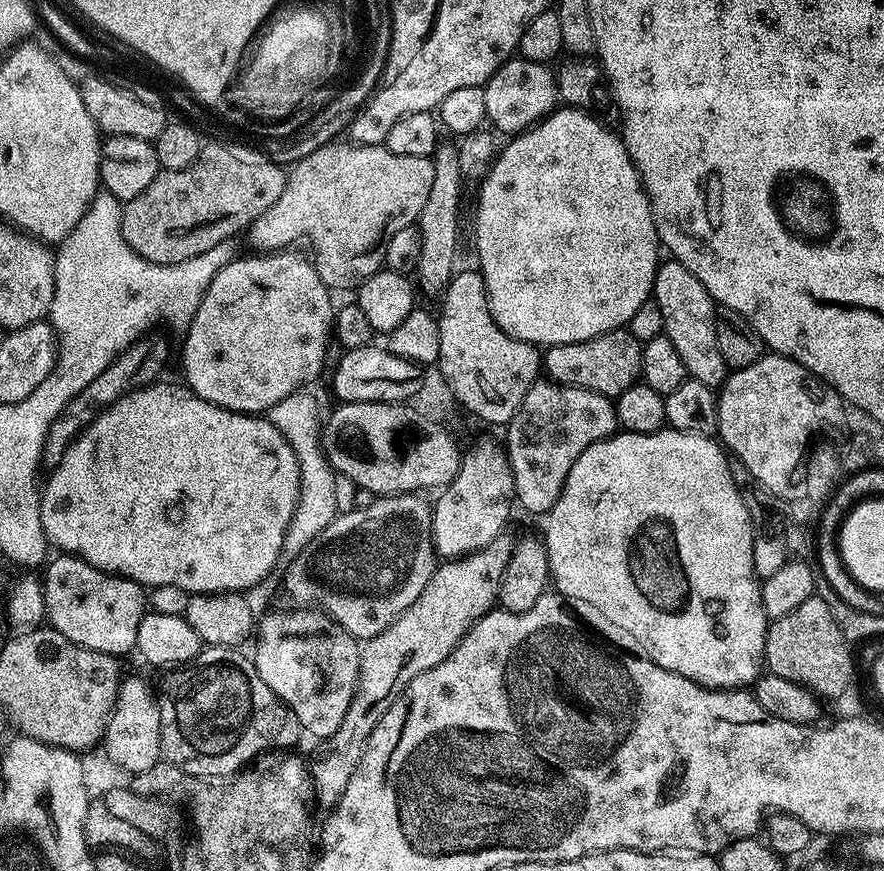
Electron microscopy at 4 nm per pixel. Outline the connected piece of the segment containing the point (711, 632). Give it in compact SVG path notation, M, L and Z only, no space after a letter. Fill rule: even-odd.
M665 426L659 432L650 434L620 430L607 436L605 440L594 442L594 446L582 450L582 454L578 454L578 458L570 466L570 474L566 474L566 482L562 486L562 494L546 514L547 520L548 525L542 531L542 539L548 548L548 571L555 591L569 601L581 600L582 603L589 604L602 619L609 620L614 627L633 636L644 647L643 655L647 659L682 678L690 678L703 688L740 690L751 685L761 675L770 618L764 612L760 584L752 571L752 523L734 486L729 457L713 437L676 432Z

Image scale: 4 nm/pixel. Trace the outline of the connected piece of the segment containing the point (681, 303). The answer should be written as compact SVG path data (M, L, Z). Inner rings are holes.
M670 258L657 267L651 299L656 301L658 310L662 310L664 335L668 336L670 343L678 349L678 355L682 357L682 366L686 366L689 377L711 389L723 384L730 369L722 358L722 353L718 351L718 308L706 286L702 286L702 282L698 282L698 278L695 278L690 270Z

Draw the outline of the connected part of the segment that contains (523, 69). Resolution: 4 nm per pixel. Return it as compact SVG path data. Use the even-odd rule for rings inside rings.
M523 58L507 60L482 87L486 98L487 123L507 134L519 134L539 124L544 117L556 111L560 100L555 71L548 64Z

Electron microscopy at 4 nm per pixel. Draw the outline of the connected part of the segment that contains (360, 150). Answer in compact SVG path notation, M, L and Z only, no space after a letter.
M333 142L322 146L316 150L314 154L309 154L306 158L302 158L297 164L291 166L284 181L284 189L278 198L278 202L274 206L270 206L270 210L266 210L266 214L262 214L255 221L252 227L252 240L257 244L257 249L260 250L284 250L292 244L295 240L300 240L303 236L308 236L308 240L312 243L312 248L316 251L314 255L314 263L320 269L320 277L324 285L329 290L337 290L336 288L352 288L351 290L359 289L360 285L365 280L369 280L374 273L381 271L385 267L384 262L384 243L389 240L394 234L398 234L398 230L406 230L413 227L419 221L422 214L422 206L426 206L426 198L430 198L430 188L434 186L434 166L429 158L406 158L394 154L383 144L360 144L347 142Z

